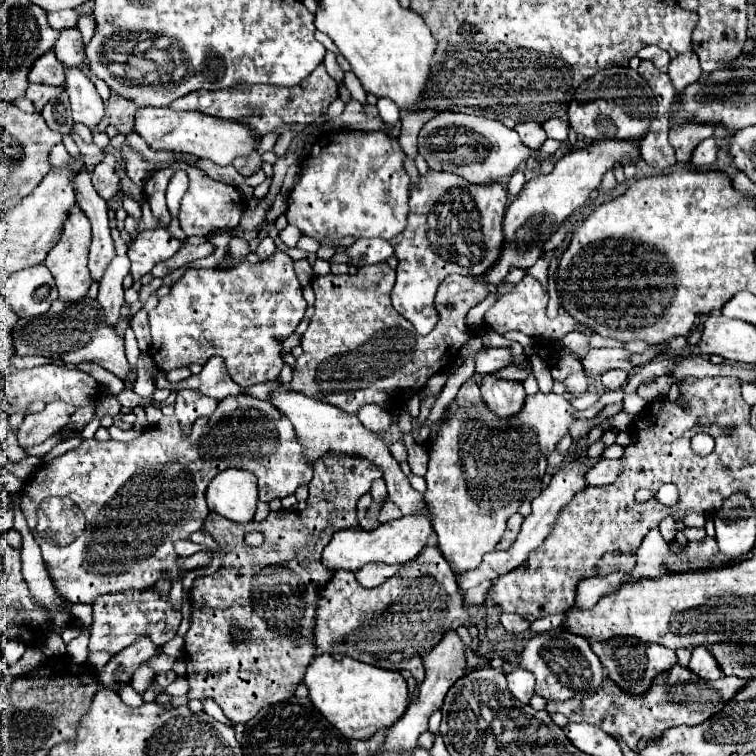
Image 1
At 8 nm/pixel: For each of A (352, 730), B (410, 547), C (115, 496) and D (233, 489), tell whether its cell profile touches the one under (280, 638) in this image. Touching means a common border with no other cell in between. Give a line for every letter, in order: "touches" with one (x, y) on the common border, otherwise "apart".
A: touches (308, 664)
B: touches (328, 543)
C: touches (311, 476)
D: touches (230, 520)

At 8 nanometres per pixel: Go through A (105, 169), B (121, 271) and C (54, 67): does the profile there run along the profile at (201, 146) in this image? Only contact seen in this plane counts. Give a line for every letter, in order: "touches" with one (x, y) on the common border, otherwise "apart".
A: apart
B: apart
C: apart

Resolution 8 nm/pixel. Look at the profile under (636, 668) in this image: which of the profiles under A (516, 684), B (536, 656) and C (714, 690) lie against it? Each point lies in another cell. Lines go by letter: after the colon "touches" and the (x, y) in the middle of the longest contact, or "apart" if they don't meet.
A: apart
B: touches (597, 657)
C: touches (645, 690)

